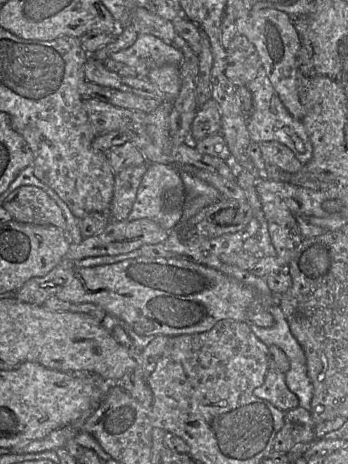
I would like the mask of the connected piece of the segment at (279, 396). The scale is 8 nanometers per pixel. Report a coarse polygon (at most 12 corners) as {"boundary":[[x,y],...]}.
{"boundary":[[269,368],[254,395],[284,412],[299,405],[286,373]]}

